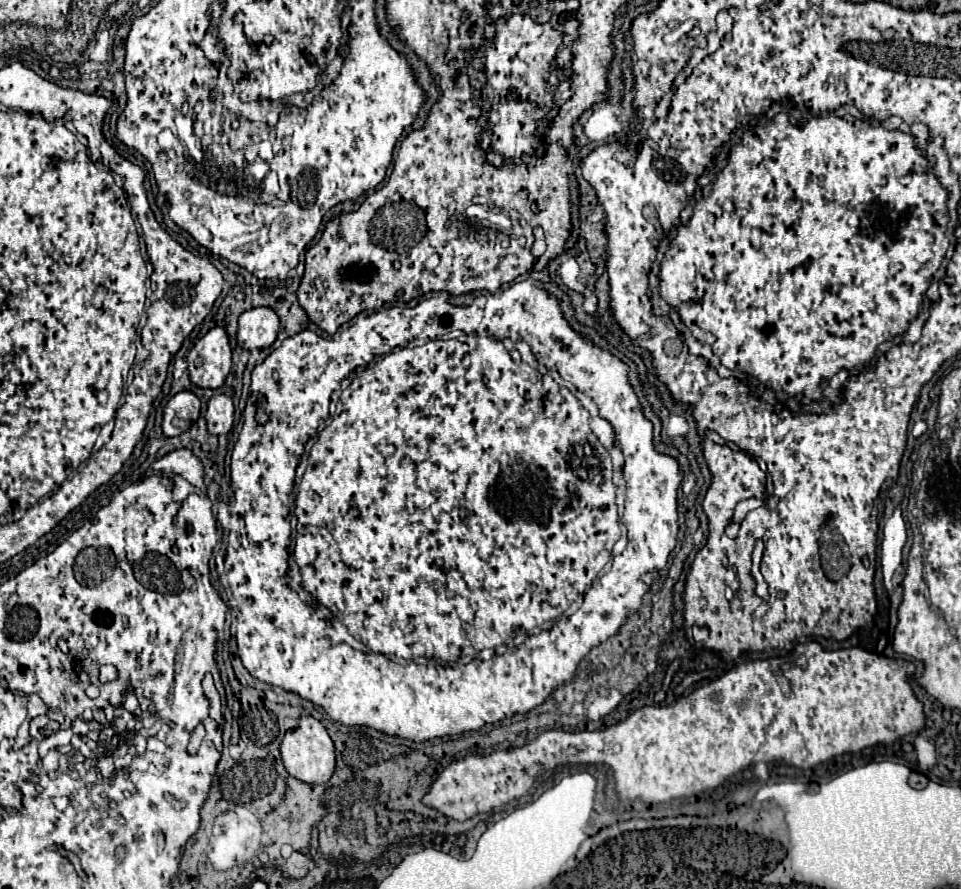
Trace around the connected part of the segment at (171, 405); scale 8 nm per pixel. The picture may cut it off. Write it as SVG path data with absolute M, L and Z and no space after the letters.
M184 390L172 396L164 408L162 430L166 436L178 436L188 430L200 416L200 400L194 392Z

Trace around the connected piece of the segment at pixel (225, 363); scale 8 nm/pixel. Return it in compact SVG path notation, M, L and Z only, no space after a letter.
M222 326L204 334L188 354L190 380L200 388L220 388L232 368L232 348Z

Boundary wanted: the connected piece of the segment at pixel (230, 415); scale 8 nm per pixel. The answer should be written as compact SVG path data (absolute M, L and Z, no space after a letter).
M218 394L210 398L208 410L206 410L206 422L208 422L208 432L214 436L228 434L232 430L234 422L234 404L228 396Z

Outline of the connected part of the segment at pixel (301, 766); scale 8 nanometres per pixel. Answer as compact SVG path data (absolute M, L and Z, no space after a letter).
M302 716L298 720L298 726L290 732L286 732L282 746L282 760L284 766L288 770L290 776L298 778L300 782L308 782L308 784L324 784L330 780L334 766L336 766L336 752L334 752L334 744L326 732L326 728L312 716Z

